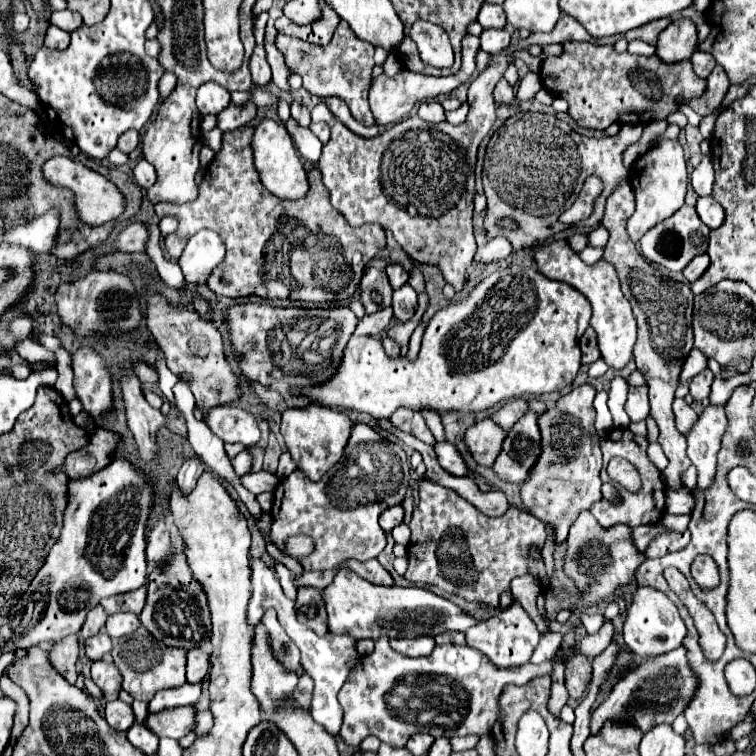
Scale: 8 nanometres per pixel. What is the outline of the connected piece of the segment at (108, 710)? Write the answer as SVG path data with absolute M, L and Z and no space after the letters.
M120 698L112 700L112 702L106 702L104 718L114 730L122 730L122 732L126 732L134 724L134 712L132 712L130 704L122 702Z

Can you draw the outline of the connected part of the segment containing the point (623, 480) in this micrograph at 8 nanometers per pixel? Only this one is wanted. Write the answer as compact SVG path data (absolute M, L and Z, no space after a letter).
M615 457L608 462L610 478L616 480L620 486L624 486L628 492L637 492L642 482L636 468L628 461Z

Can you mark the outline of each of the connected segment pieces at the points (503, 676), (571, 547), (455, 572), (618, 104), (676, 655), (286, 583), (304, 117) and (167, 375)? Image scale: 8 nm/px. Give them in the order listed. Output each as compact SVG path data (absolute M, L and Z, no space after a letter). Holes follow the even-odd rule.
M382 636L376 642L376 648L372 654L362 656L358 660L358 666L350 670L350 676L346 684L342 686L338 700L344 710L344 722L340 736L348 746L358 748L360 742L374 734L378 736L384 744L390 744L394 748L400 748L406 744L406 740L416 734L416 732L428 732L434 738L452 738L452 736L466 736L466 734L488 734L492 724L496 722L498 708L496 700L504 688L504 684L516 684L522 686L534 676L550 674L552 672L552 660L534 666L534 664L522 664L516 668L496 668L486 656L476 652L470 646L456 646L456 644L446 644L446 646L436 646L430 656L422 658L408 658L398 652L394 652L388 644L388 638ZM406 676L424 676L420 686L432 686L436 684L436 698L430 702L426 700L426 690L420 698L412 698L406 704L412 704L412 708L422 708L422 714L398 714L388 708L386 694L394 690L396 680L406 678ZM422 700L420 706L416 702Z
M586 510L572 524L568 540L566 540L566 556L564 556L564 574L576 584L580 598L586 606L594 606L602 600L614 600L620 592L634 584L634 574L638 566L646 560L644 552L634 546L632 528L626 524L616 524L614 528L602 528L594 516Z
M424 480L420 482L420 502L414 508L410 530L408 572L404 578L412 584L432 584L464 600L498 608L500 594L514 576L532 574L538 580L546 578L544 562L532 556L532 552L544 548L546 528L538 518L516 506L492 518L454 490Z
M566 42L562 56L548 56L542 62L540 68L542 74L542 84L544 88L558 98L564 98L570 108L568 114L572 120L590 130L604 130L612 122L618 124L648 124L652 120L664 120L668 114L678 110L678 98L684 98L686 102L692 98L702 96L706 88L706 80L698 78L692 70L690 60L682 60L676 64L664 64L658 60L658 56L632 56L628 52L618 54L614 52L612 46L596 46L590 42Z
M680 646L672 652L666 652L656 658L648 658L644 664L636 666L612 688L610 696L590 714L590 730L596 734L606 720L634 722L642 732L648 732L656 724L670 724L694 694L696 678L688 666L686 650Z
M277 560L275 561L274 570L286 597L295 601L297 596L297 587L294 585L291 571Z
M298 102L292 104L292 118L300 124L300 126L310 126L310 110L300 106Z
M160 348L156 356L156 366L159 374L159 388L170 404L174 404L172 387L179 381L179 378L167 367L165 355Z

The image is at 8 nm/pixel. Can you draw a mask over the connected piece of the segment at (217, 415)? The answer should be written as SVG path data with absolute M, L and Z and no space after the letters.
M216 406L206 414L204 422L224 442L240 442L250 448L260 440L256 418L250 412L236 406Z

